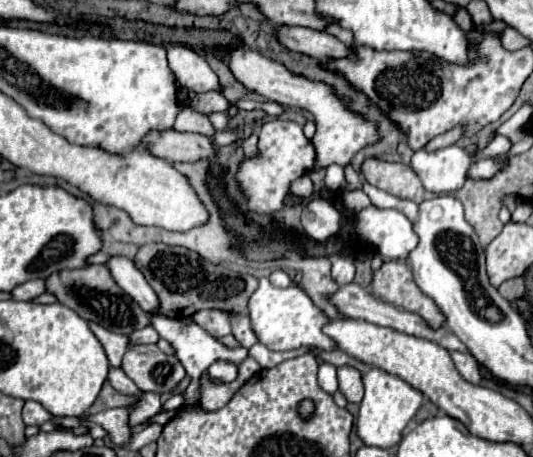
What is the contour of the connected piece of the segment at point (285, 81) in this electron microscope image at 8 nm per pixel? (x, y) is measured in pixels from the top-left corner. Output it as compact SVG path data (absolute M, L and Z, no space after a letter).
M227 45L221 47L227 53L227 65L235 79L243 83L249 91L255 91L263 95L269 101L275 101L279 105L293 105L293 107L303 107L315 115L317 121L317 133L311 139L315 147L315 171L325 169L329 165L341 165L345 167L351 157L365 145L377 141L377 131L373 123L359 119L357 115L349 113L345 109L345 103L337 99L331 89L325 83L315 83L299 75L291 75L281 63L263 57L259 51L253 51L243 45Z

